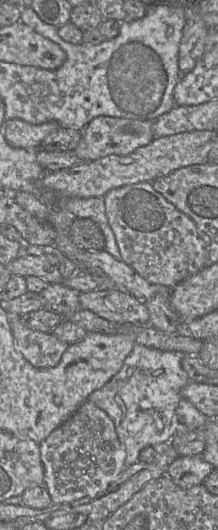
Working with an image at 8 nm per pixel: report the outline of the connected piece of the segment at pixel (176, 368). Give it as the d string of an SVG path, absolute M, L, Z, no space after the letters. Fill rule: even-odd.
M136 344L131 353L125 358L120 371L102 388L93 391L88 396L87 400L104 410L113 420L118 438L126 452L126 467L139 462L139 453L143 448L171 442L179 434L182 427L178 422L175 410L182 398L182 389L190 381L187 372L181 365L184 355L183 352L162 351Z

